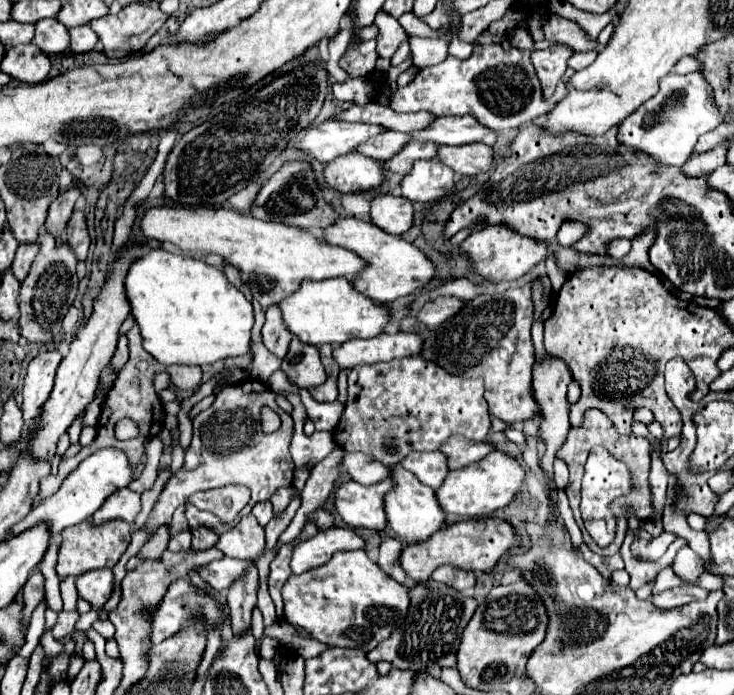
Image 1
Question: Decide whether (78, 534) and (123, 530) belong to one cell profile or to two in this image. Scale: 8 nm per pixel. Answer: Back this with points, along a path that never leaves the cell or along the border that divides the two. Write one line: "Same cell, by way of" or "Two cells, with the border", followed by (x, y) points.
Same cell, by way of (95, 539)

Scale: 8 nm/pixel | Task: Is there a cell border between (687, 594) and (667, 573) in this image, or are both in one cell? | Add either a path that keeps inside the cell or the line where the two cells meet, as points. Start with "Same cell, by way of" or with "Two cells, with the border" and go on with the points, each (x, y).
Two cells, with the border (653, 593), (657, 594), (661, 591), (666, 591), (667, 589), (673, 587), (688, 585), (689, 583)

